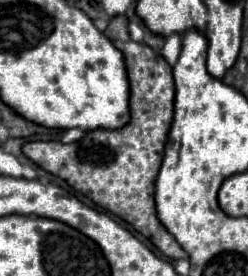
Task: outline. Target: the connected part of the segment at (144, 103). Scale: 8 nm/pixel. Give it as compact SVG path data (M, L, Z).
M114 16L104 34L124 54L130 82L130 122L120 130L94 130L94 134L86 134L84 140L78 140L74 144L42 140L26 142L22 146L22 152L46 172L66 180L74 190L88 196L94 204L134 226L134 230L146 236L164 256L172 260L188 258L174 236L160 224L154 210L154 180L162 164L164 142L174 112L172 68L150 46L132 42L126 26L126 16Z

